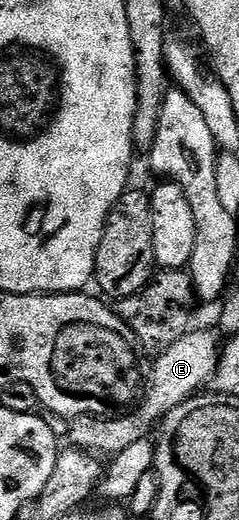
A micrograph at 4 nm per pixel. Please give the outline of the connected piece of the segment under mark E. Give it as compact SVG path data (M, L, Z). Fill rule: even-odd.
M190 330L183 338L179 338L179 342L175 342L175 346L167 346L167 350L156 353L154 360L157 361L154 362L150 372L148 369L143 399L136 405L138 408L134 416L125 416L129 414L117 414L121 416L114 415L112 418L80 416L78 420L68 425L68 443L83 452L96 454L101 458L112 458L127 450L127 446L146 439L154 431L155 426L160 425L168 412L175 410L183 402L192 400L204 389L201 388L204 384L208 385L212 381L217 363L221 361L223 347L222 341L217 341L218 333L214 332Z

